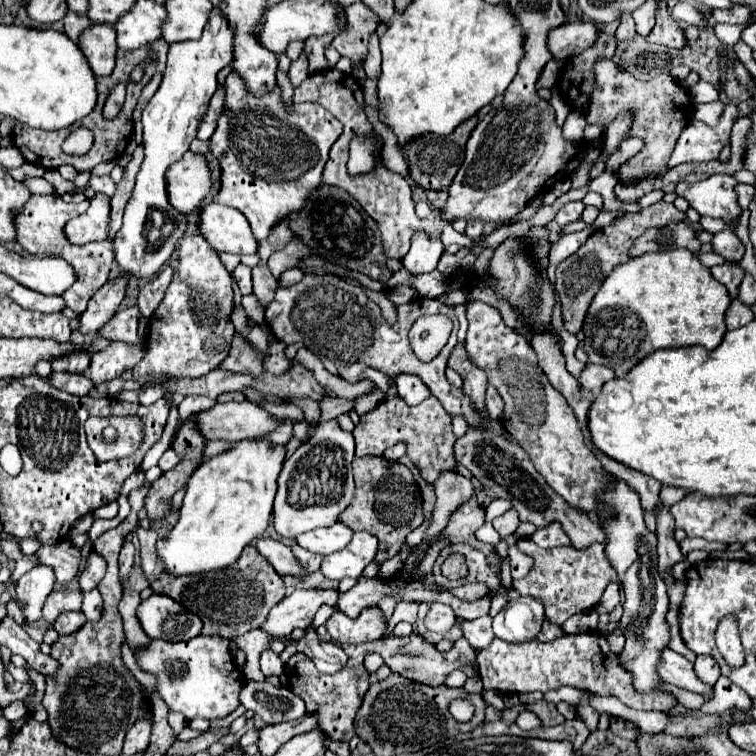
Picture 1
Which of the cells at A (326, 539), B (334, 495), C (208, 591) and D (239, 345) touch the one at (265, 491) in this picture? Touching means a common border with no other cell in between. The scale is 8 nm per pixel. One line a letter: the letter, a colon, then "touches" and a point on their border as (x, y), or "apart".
A: apart
B: touches (276, 489)
C: touches (162, 563)
D: apart

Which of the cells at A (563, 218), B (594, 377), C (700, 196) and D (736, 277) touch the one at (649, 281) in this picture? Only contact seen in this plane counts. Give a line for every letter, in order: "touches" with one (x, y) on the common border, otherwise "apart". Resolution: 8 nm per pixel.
A: apart
B: touches (606, 366)
C: apart
D: touches (721, 283)

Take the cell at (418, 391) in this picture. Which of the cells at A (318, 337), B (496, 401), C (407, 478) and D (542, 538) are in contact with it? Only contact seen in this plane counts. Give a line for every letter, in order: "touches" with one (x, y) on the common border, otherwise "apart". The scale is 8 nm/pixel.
A: touches (419, 377)
B: apart
C: apart
D: apart

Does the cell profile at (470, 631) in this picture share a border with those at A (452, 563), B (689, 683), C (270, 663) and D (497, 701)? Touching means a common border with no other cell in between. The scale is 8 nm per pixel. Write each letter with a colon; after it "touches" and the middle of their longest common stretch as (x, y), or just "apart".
A: apart
B: apart
C: apart
D: apart

